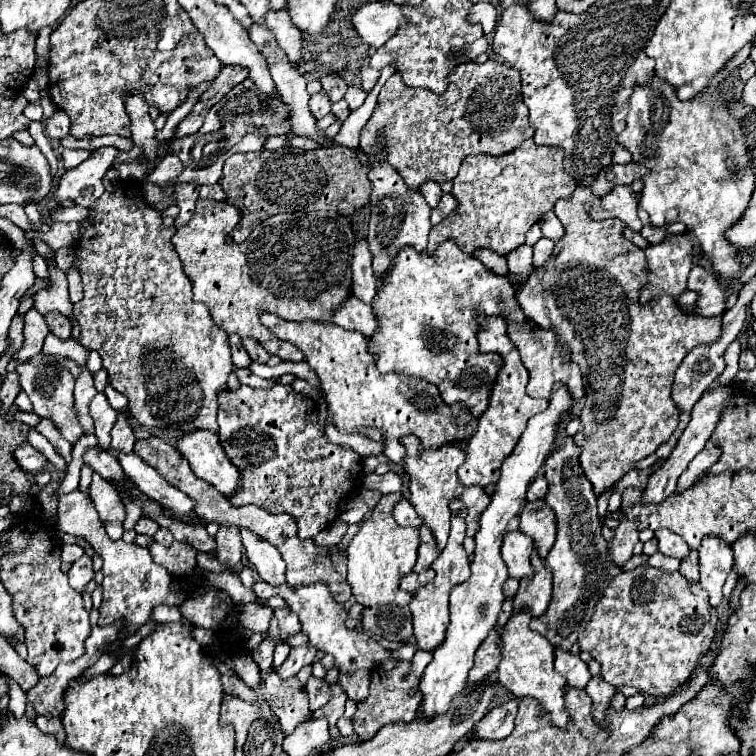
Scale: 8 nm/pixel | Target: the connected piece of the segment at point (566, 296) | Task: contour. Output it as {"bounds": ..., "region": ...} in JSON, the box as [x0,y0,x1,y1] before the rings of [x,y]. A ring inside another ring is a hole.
{"bounds":[516,200,722,496],"region":[[[572,200],[556,202],[554,212],[562,220],[566,234],[560,242],[556,242],[550,260],[528,276],[516,300],[530,322],[546,330],[556,330],[558,338],[572,352],[572,360],[582,370],[586,396],[580,420],[584,430],[574,436],[574,442],[582,448],[580,466],[586,478],[592,482],[594,494],[600,496],[614,488],[626,472],[636,468],[636,462],[654,454],[658,446],[668,442],[668,438],[674,434],[680,424],[680,408],[670,396],[674,372],[684,360],[686,352],[700,344],[714,344],[718,340],[722,332],[722,314],[714,318],[704,318],[698,314],[674,316],[677,305],[670,296],[663,296],[648,306],[640,306],[638,290],[646,282],[648,274],[644,270],[644,252],[622,236],[626,224],[620,220],[594,222],[588,216],[588,208],[592,206],[596,204],[574,204]]]}

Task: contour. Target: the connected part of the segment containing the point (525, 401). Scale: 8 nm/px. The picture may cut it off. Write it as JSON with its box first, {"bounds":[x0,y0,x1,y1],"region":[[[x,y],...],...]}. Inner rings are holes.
{"bounds":[458,312,548,486],"region":[[[478,312],[478,344],[480,352],[496,352],[502,356],[502,368],[498,372],[498,380],[494,382],[494,388],[490,392],[490,404],[486,412],[478,420],[478,428],[474,436],[468,442],[466,450],[466,462],[458,468],[458,478],[464,486],[488,486],[498,482],[498,472],[504,462],[504,458],[514,450],[516,440],[522,436],[526,422],[548,408],[548,400],[536,400],[526,394],[528,384],[528,372],[522,364],[518,348],[514,348],[512,340],[506,334],[506,320],[502,316],[490,316],[486,318],[484,312]]]}

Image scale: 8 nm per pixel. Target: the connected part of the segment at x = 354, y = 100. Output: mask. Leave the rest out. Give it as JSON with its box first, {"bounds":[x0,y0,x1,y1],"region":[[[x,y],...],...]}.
{"bounds":[344,86,368,110],"region":[[[350,86],[350,88],[348,88],[348,92],[346,92],[346,96],[344,96],[344,100],[348,102],[348,106],[350,106],[352,110],[358,110],[358,108],[364,104],[366,96],[368,96],[368,94],[366,94],[364,90]]]}

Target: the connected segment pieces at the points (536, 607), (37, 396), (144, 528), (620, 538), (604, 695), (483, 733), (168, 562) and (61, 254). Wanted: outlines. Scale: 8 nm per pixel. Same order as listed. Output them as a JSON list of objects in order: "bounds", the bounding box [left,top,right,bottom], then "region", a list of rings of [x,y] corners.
[{"bounds":[516,548,552,616],"region":[[[534,548],[530,560],[532,560],[534,574],[526,576],[526,580],[520,580],[518,592],[522,592],[522,594],[516,596],[516,608],[526,606],[526,608],[530,608],[532,616],[540,616],[542,612],[546,612],[546,608],[550,604],[552,576],[550,576],[550,570],[546,568],[544,560],[538,556],[538,548]]]},{"bounds":[16,364,82,444],"region":[[[18,364],[16,368],[20,376],[20,386],[28,394],[30,402],[34,404],[34,412],[42,418],[48,418],[60,428],[62,436],[74,444],[82,436],[82,428],[78,424],[76,408],[74,408],[74,376],[60,364]]]},{"bounds":[136,518,160,536],"region":[[[140,518],[138,522],[136,522],[136,534],[146,534],[146,536],[154,536],[156,534],[156,530],[158,530],[160,526],[152,520],[152,518]]]},{"bounds":[610,518,638,566],"region":[[[626,518],[620,520],[620,526],[614,530],[614,540],[610,540],[610,558],[616,566],[624,564],[632,556],[632,548],[638,542],[638,526],[628,522]]]},{"bounds":[584,676,616,724],"region":[[[592,676],[590,684],[586,684],[584,690],[594,700],[594,720],[598,720],[598,724],[602,724],[606,708],[610,706],[610,700],[612,700],[616,688],[612,684],[604,682],[600,676]]]},{"bounds":[474,700,518,740],"region":[[[508,700],[502,706],[492,708],[478,724],[474,730],[474,738],[490,738],[490,740],[500,740],[512,734],[514,730],[514,718],[518,712],[518,700]]]},{"bounds":[150,542,198,576],"region":[[[156,542],[150,544],[150,554],[156,564],[164,566],[174,576],[184,576],[188,570],[196,566],[198,550],[188,542],[172,542],[170,546],[160,546]]]},{"bounds":[54,247,75,273],"region":[[[63,247],[54,254],[57,266],[66,273],[72,266],[75,258],[75,250],[72,247]]]}]

